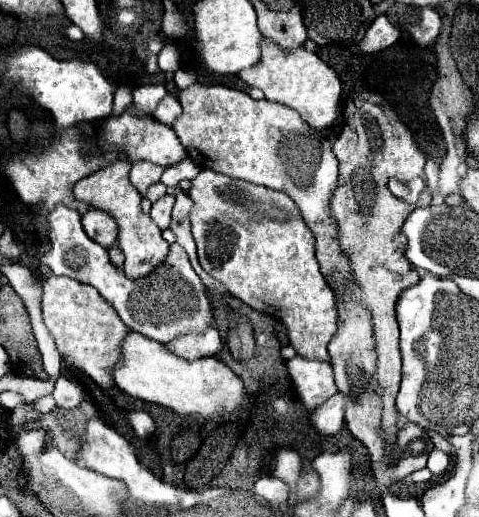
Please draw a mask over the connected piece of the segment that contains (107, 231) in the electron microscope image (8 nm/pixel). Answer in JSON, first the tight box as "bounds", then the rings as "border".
{"bounds":[82,208,118,248],"border":[[[90,208],[82,214],[82,226],[90,238],[94,238],[98,244],[110,248],[118,238],[118,226],[116,220],[110,218],[108,212]]]}

